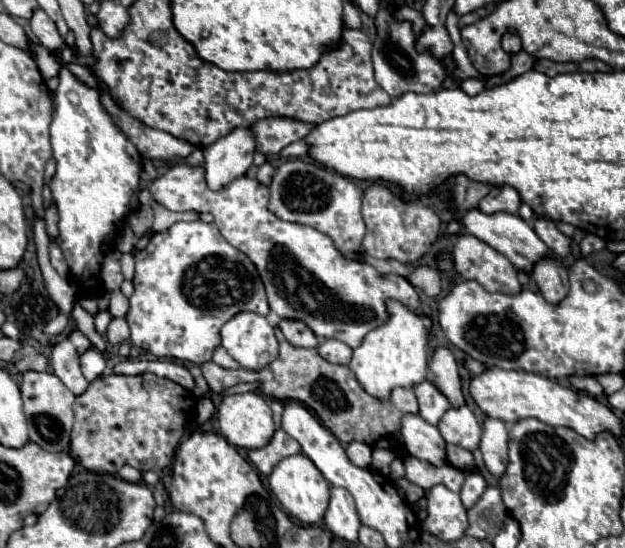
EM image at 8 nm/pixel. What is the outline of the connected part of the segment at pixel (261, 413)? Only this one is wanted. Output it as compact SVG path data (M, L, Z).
M259 393L225 395L217 417L221 435L235 447L263 447L275 433L271 407Z

